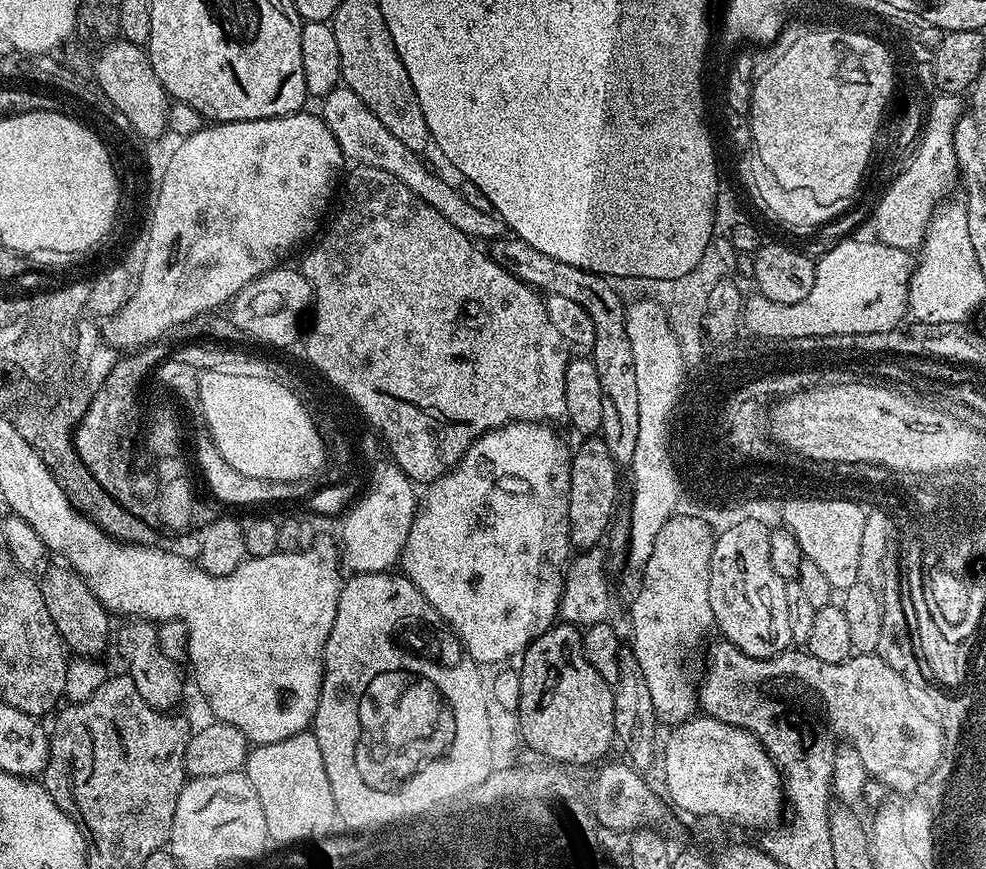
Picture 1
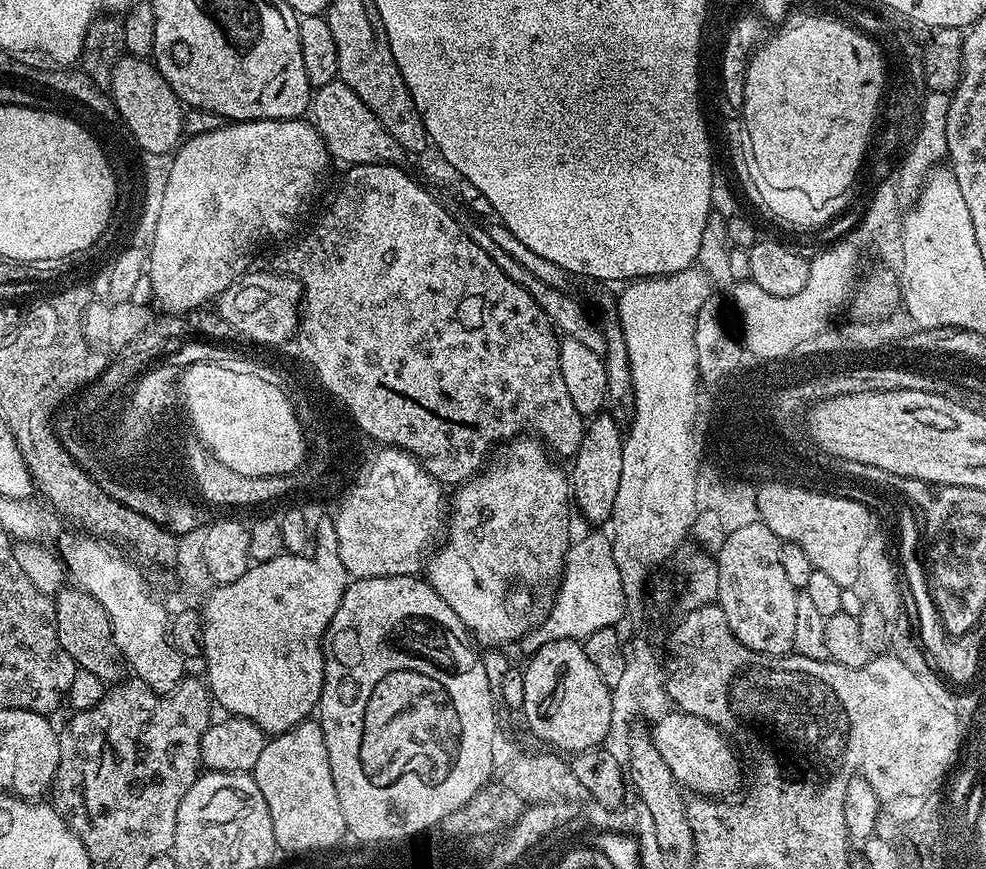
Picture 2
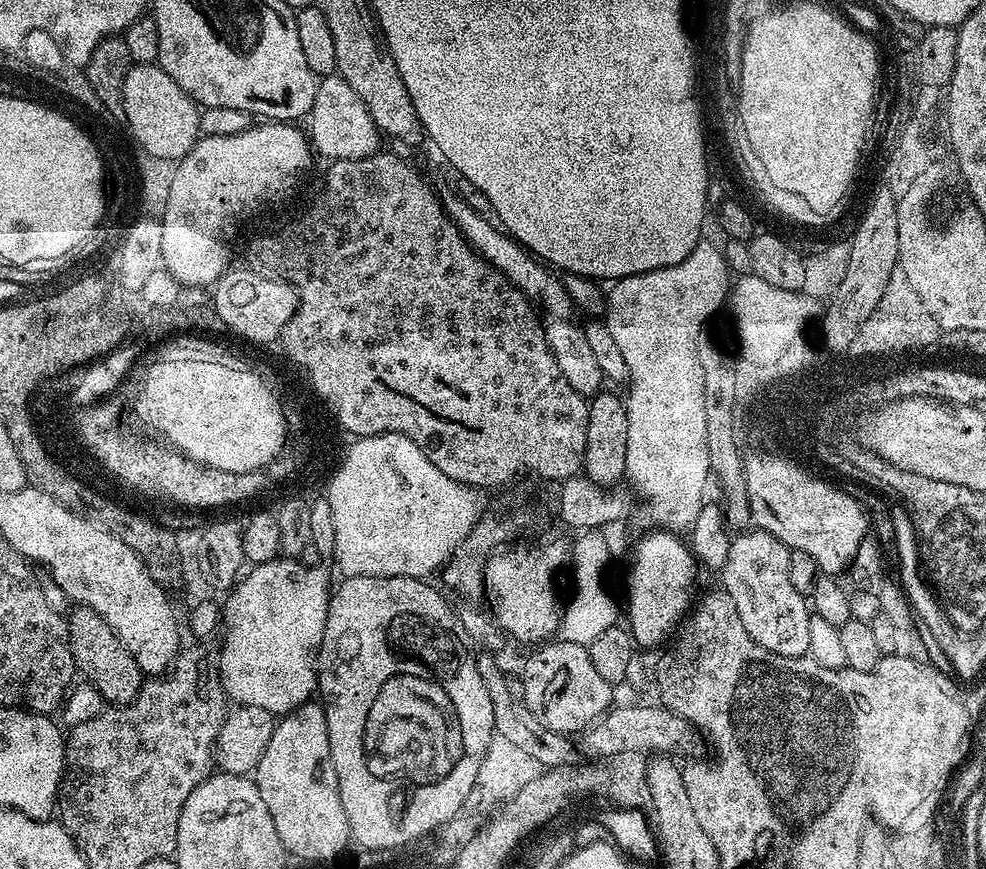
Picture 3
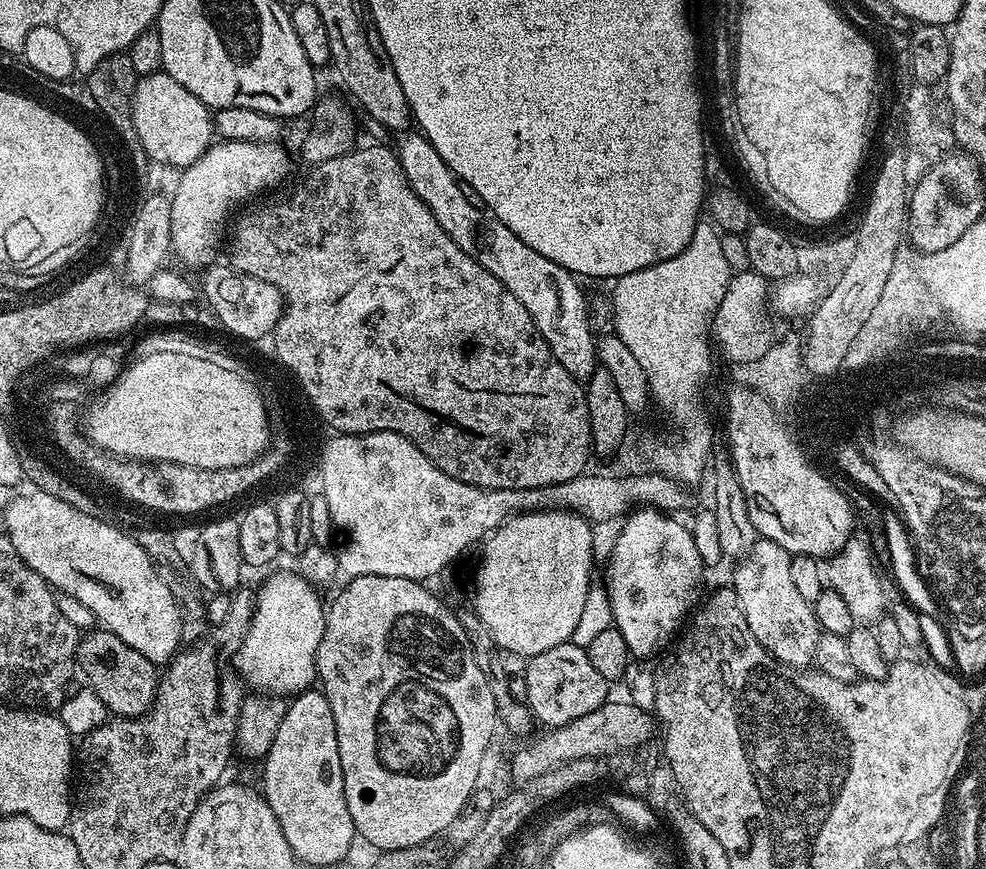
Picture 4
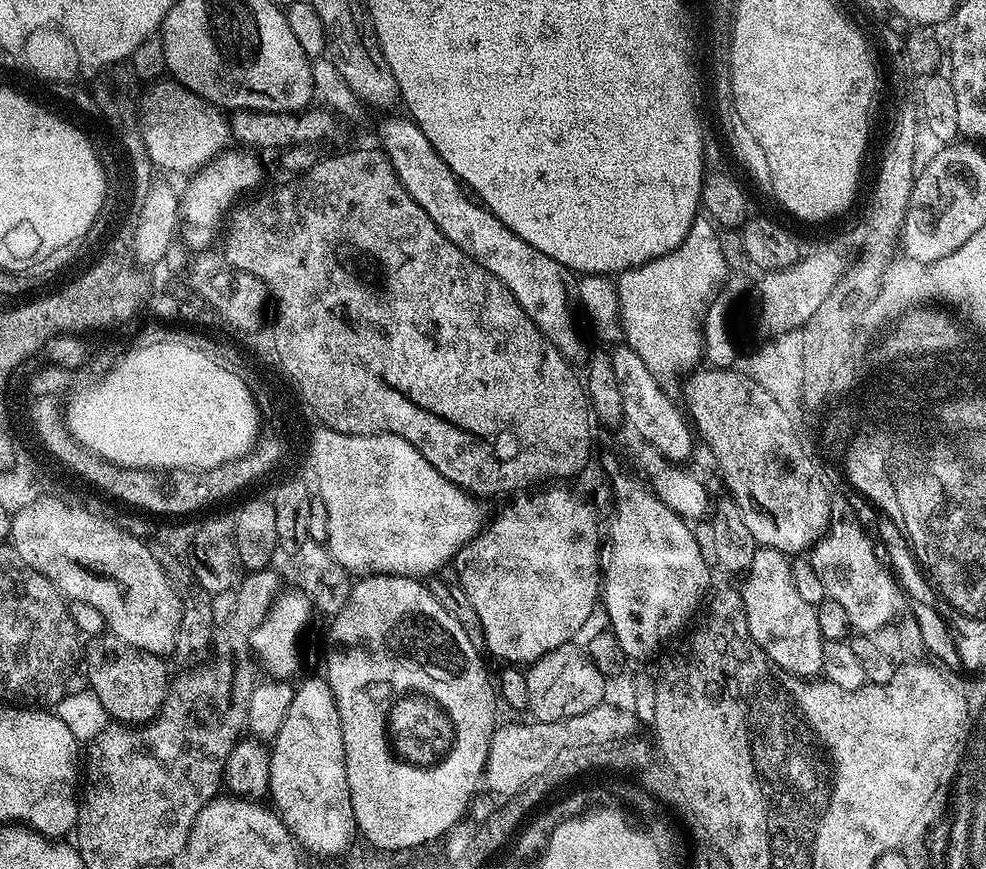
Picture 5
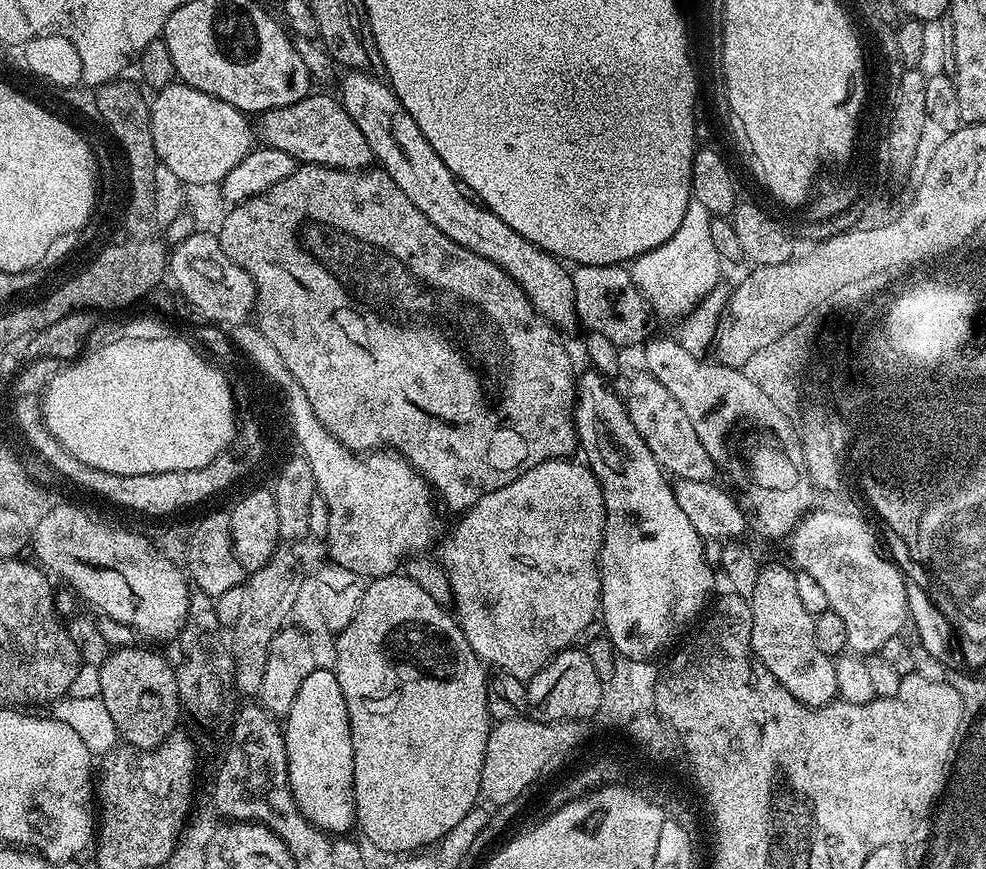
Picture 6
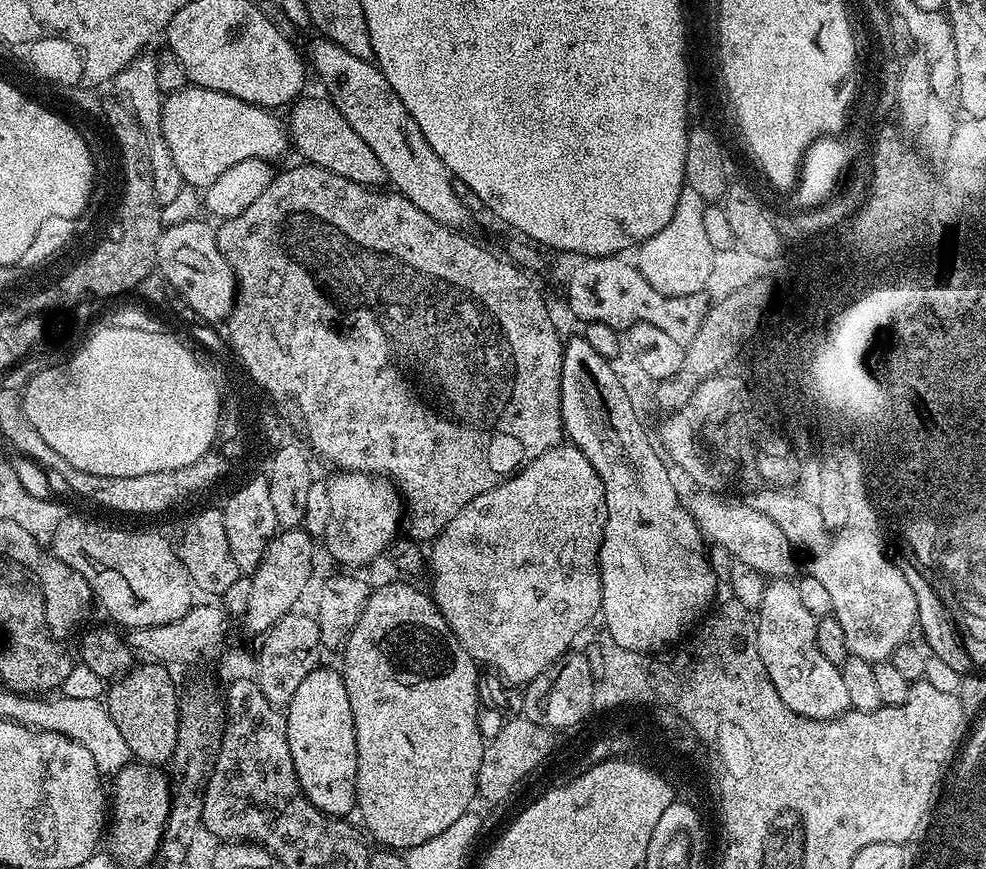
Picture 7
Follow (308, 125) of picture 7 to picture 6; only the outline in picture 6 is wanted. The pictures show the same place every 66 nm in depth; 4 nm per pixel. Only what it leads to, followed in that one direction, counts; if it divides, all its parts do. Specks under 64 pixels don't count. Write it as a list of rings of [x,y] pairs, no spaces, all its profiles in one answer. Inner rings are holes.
[[[309,94],[301,98],[297,104],[278,106],[269,112],[259,113],[258,120],[260,120],[260,128],[258,124],[259,143],[274,150],[285,151],[297,162],[321,164],[327,168],[341,168],[347,172],[359,172],[373,163],[374,157],[370,150],[370,142],[366,142],[366,134],[362,134],[362,130],[358,130],[358,126],[354,126],[354,118],[350,118],[350,114],[346,114],[346,110],[335,95]]]

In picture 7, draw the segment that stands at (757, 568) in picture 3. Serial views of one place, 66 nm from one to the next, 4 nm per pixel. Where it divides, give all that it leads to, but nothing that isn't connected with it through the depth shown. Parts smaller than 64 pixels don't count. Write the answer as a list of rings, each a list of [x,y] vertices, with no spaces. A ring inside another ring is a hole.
[[[772,578],[765,583],[755,617],[756,635],[760,638],[763,666],[778,690],[778,698],[782,698],[794,714],[815,720],[835,720],[849,711],[850,694],[846,694],[840,668],[818,650],[817,619],[802,603],[795,579]]]

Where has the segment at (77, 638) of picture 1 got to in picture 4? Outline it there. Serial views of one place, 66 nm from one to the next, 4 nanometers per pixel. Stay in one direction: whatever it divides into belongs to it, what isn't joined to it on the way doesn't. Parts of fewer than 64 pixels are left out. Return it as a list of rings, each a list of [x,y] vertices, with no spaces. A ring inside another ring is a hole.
[[[100,630],[84,644],[80,658],[87,687],[102,698],[113,717],[142,716],[156,703],[156,687],[160,684],[157,665],[152,664],[146,654],[128,648],[122,638],[115,634],[107,636],[104,630]]]

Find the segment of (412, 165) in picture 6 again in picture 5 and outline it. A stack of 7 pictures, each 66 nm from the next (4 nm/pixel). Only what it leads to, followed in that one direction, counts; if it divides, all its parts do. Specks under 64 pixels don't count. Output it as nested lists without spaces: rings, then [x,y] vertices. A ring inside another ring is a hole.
[[[407,115],[388,116],[378,125],[379,147],[388,155],[394,166],[396,176],[402,182],[406,194],[430,214],[430,222],[458,250],[467,252],[490,274],[494,274],[514,294],[514,298],[526,310],[526,314],[538,326],[538,330],[549,342],[563,354],[569,362],[583,357],[584,344],[580,341],[580,332],[576,329],[577,273],[572,272],[562,262],[554,262],[550,254],[534,250],[530,242],[518,238],[490,209],[476,200],[468,200],[462,194],[461,183],[442,162],[442,158],[430,146],[426,134]]]

